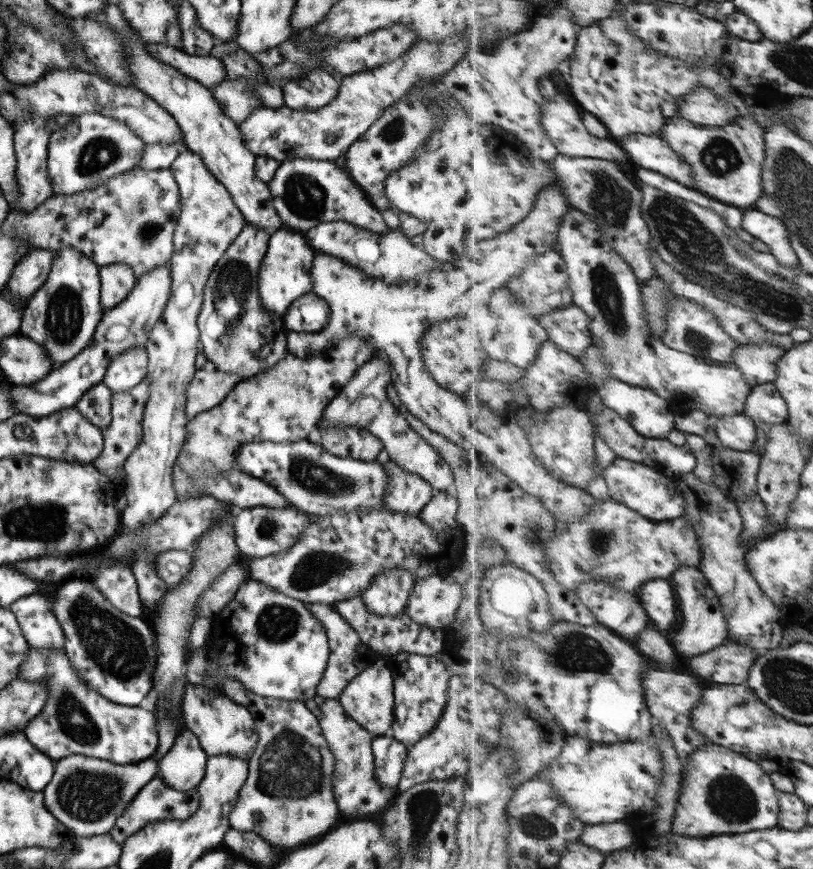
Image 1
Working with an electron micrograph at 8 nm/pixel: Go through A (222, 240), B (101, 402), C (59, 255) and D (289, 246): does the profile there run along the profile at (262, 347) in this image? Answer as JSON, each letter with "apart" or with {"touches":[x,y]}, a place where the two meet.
{"A":{"touches":[206,283]},"B":"apart","C":"apart","D":{"touches":[256,283]}}

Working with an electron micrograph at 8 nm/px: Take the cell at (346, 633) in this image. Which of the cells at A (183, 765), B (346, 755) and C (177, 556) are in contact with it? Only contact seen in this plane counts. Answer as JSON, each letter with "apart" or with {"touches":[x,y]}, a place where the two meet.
{"A":"apart","B":{"touches":[326,697]},"C":"apart"}

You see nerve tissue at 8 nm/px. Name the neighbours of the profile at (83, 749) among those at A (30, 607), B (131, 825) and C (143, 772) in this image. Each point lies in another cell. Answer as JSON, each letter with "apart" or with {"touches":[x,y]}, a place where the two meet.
{"A":{"touches":[44,647]},"B":"apart","C":{"touches":[114,763]}}

